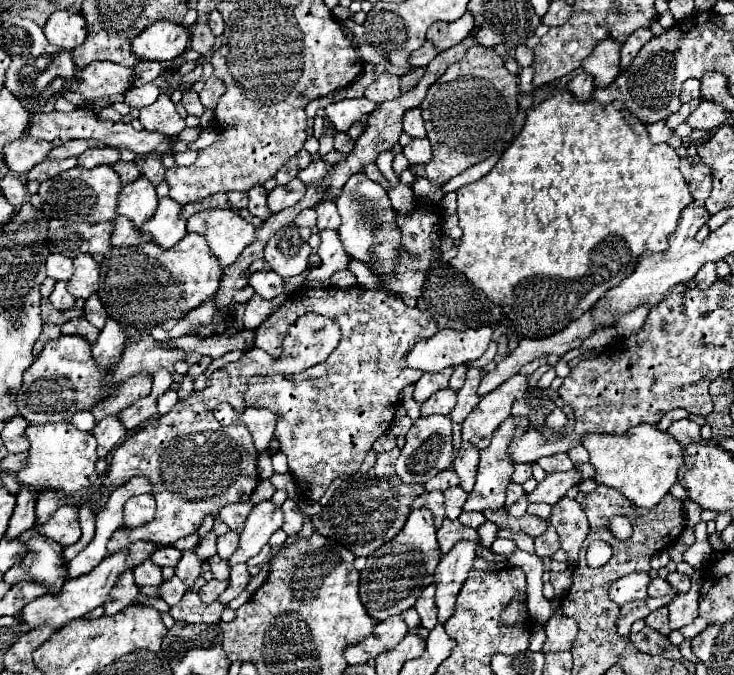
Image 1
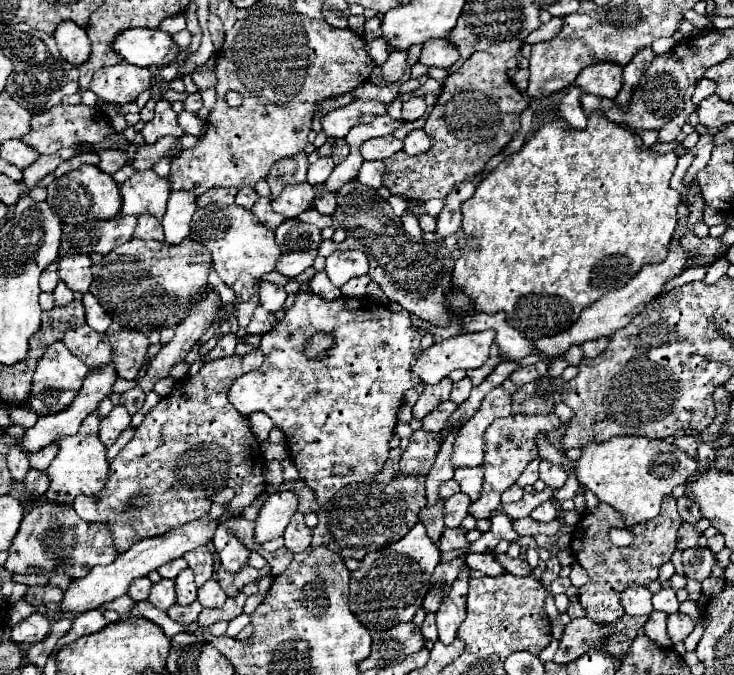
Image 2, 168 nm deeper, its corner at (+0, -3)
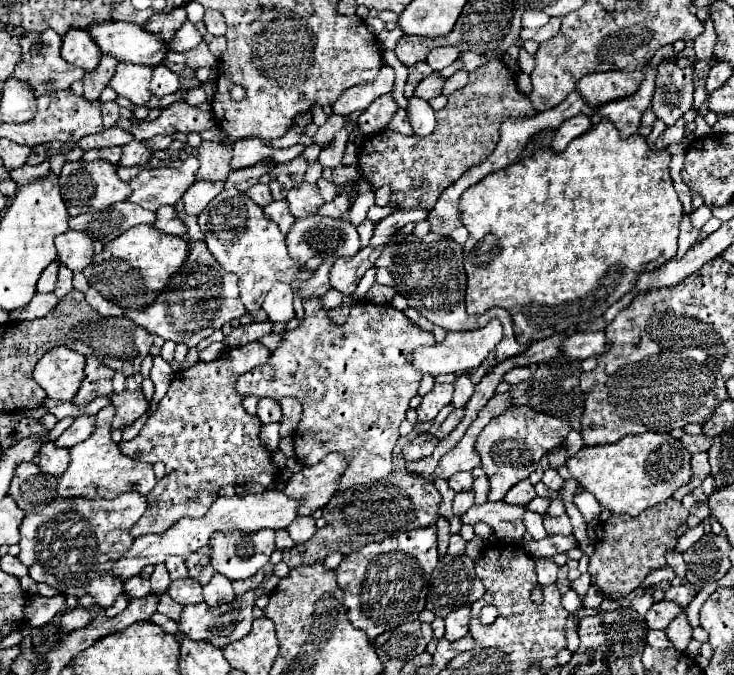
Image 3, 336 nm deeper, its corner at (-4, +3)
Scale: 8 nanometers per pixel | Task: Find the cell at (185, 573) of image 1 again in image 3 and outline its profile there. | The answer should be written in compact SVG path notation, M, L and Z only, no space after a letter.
M191 577L185 579L177 579L169 585L169 591L173 601L181 603L181 605L191 605L191 603L201 603L203 595L201 595L201 585L197 585L197 581L193 581Z

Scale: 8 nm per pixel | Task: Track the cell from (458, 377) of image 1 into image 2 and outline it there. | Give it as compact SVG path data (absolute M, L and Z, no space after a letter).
M469 377L457 381L457 383L453 385L453 391L451 391L451 401L457 403L457 405L461 405L463 401L467 401L467 397L469 397L469 393L471 393L471 387L473 387L473 385L471 385L471 379L469 379Z

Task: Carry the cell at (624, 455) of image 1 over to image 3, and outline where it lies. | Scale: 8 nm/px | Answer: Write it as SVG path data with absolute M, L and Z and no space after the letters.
M647 431L643 435L625 435L617 443L601 447L583 447L567 461L571 477L575 477L599 503L611 513L639 515L641 511L665 501L691 479L691 453L665 433Z

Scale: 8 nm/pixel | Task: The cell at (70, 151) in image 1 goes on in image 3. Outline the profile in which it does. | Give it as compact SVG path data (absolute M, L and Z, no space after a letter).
M51 155L45 157L43 163L39 165L23 165L19 169L13 169L11 171L11 179L17 183L17 185L27 185L27 183L35 183L35 181L41 181L43 177L49 175L49 159Z

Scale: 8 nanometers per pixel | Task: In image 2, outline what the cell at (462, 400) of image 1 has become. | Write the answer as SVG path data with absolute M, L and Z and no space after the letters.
M455 431L451 435L447 435L443 447L439 449L437 453L437 459L431 467L431 471L425 475L425 487L427 487L427 501L431 505L439 503L441 501L441 495L439 495L439 487L441 483L445 483L447 479L453 479L453 465L451 465L451 453L453 453L453 441L455 441Z

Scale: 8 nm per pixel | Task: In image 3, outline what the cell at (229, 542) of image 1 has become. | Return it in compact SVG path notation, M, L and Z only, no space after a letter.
M261 529L257 533L215 533L211 537L213 551L209 553L217 573L227 579L247 579L269 563L275 551L275 531Z

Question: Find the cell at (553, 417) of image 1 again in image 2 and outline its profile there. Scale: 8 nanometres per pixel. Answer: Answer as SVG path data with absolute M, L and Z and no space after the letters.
M509 415L509 417L503 417L503 419L497 419L493 421L493 425L485 431L485 463L483 463L483 469L485 469L485 477L483 477L483 491L481 491L481 497L471 503L469 507L469 513L475 517L475 519L489 519L489 515L497 509L497 505L501 505L501 493L505 489L509 489L517 477L523 473L523 469L527 467L529 461L533 461L537 457L537 435L539 433L549 433L549 431L555 431L559 429L561 421L557 419L557 415Z

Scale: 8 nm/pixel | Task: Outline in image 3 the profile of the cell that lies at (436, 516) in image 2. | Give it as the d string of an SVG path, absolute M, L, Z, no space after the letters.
M439 517L437 523L437 545L439 545L439 557L443 557L447 553L447 545L449 545L449 521L445 517Z

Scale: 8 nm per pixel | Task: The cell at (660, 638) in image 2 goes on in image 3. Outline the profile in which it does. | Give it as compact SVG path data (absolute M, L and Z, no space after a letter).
M657 601L653 607L647 611L645 621L649 629L665 629L683 609L677 603L671 601Z

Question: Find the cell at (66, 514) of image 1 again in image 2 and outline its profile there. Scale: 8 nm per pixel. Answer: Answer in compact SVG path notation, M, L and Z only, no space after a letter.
M43 503L31 507L19 527L19 533L9 547L9 559L5 567L11 573L43 573L43 571L65 571L71 579L85 577L95 565L109 565L117 559L119 551L113 545L113 535L109 525L105 523L89 523L83 521L71 505L57 505L57 503Z

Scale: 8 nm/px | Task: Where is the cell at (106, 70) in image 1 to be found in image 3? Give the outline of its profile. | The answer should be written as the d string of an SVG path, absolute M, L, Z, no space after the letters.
M119 63L109 87L119 95L131 99L135 105L147 105L153 93L149 91L149 83L153 77L153 67L133 65L133 63Z

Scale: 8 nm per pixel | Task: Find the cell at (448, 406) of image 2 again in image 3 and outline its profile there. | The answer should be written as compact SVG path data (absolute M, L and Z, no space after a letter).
M453 409L453 411L449 413L449 417L447 417L447 419L441 423L441 427L437 429L435 437L437 437L437 439L445 437L445 435L449 433L449 429L451 429L451 427L455 427L455 425L461 421L461 417L463 417L463 409Z

